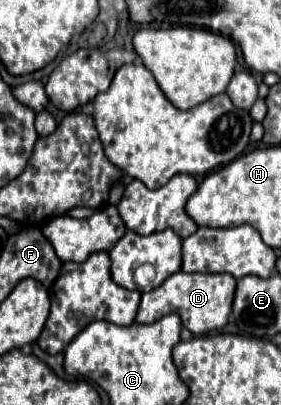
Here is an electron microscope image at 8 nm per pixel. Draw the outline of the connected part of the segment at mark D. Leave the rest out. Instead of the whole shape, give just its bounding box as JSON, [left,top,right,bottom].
[136,271,236,335]

